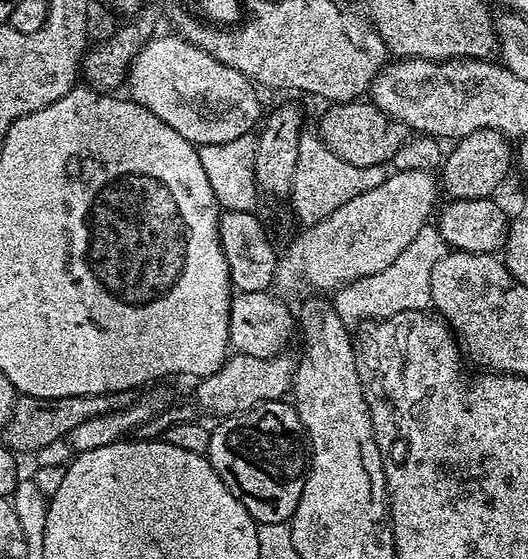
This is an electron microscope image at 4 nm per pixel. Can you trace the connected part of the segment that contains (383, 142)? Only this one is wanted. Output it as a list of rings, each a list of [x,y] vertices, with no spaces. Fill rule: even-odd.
[[[354,102],[352,104],[330,103],[321,116],[319,135],[332,152],[343,162],[360,168],[379,168],[388,165],[393,155],[411,138],[411,129],[403,122],[383,114],[372,102]]]

